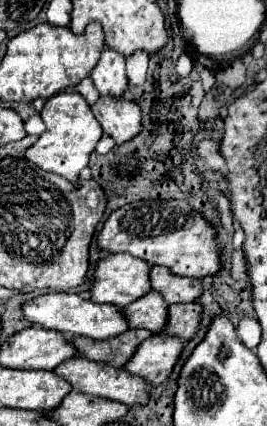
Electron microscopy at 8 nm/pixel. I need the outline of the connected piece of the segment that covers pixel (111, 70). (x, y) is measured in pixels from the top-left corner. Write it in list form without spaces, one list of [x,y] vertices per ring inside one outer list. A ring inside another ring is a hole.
[[[105,47],[99,63],[91,71],[91,79],[101,95],[121,97],[127,87],[123,55],[119,55],[119,51],[111,51],[111,47]]]

